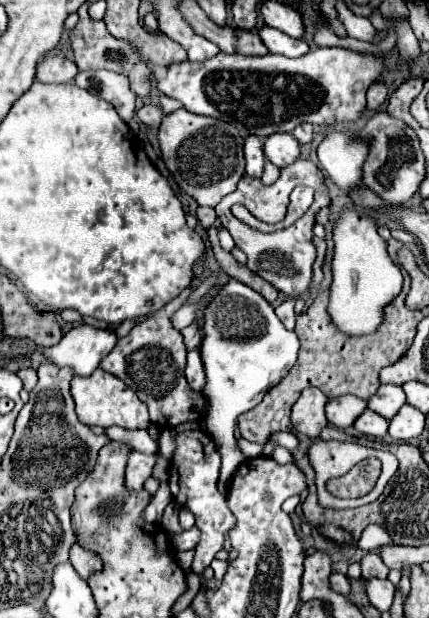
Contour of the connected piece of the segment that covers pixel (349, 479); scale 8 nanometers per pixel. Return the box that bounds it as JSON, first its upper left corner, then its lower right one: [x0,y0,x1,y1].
[326,459,380,497]

